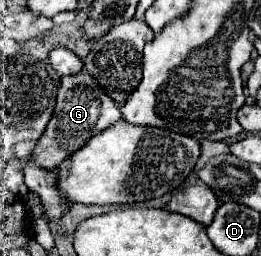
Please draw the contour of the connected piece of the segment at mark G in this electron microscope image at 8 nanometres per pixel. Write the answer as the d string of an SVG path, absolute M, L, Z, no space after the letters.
M87 71L61 77L61 87L59 87L53 117L51 117L45 133L41 135L39 145L33 151L33 159L43 169L53 171L65 157L69 157L73 151L81 149L93 135L101 133L103 129L113 125L117 119L121 119L119 105L111 97L105 97L103 89L97 85L97 81Z

